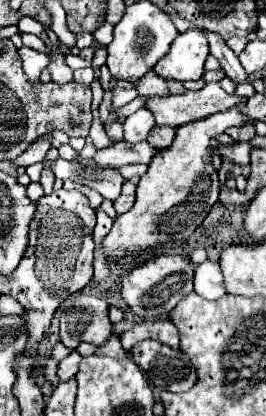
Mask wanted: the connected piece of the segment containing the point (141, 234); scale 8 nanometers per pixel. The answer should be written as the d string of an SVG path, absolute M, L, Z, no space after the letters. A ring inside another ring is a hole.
M232 109L226 113L216 113L206 121L194 121L178 127L174 143L160 151L148 165L148 171L140 177L134 207L116 217L114 227L104 237L104 253L110 255L118 247L126 247L128 255L136 257L140 251L152 251L156 245L164 245L168 241L186 241L196 227L202 225L220 193L210 141L226 133L228 127L244 125L244 121L248 123L250 119Z

